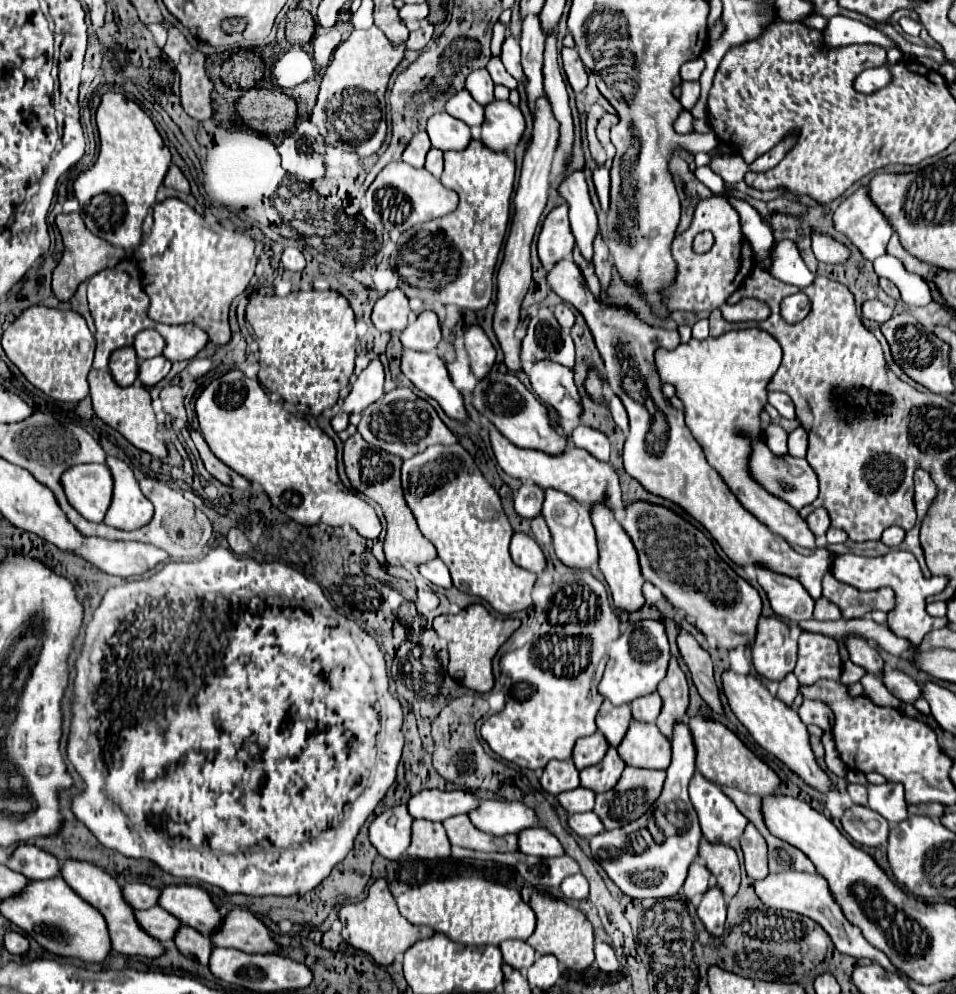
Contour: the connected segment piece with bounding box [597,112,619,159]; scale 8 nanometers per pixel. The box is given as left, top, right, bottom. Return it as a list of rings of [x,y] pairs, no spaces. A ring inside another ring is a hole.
[[[605,113],[597,126],[597,135],[601,141],[608,159],[612,159],[615,156],[616,149],[613,144],[611,144],[609,133],[612,126],[619,122],[618,117],[615,114]]]

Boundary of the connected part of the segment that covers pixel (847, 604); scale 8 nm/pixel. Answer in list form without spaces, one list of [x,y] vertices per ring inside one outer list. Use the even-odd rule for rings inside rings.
[[[832,574],[824,576],[822,586],[824,586],[824,596],[840,606],[842,616],[846,620],[864,618],[874,610],[882,610],[882,612],[894,610],[894,592],[890,588],[862,592],[862,590],[856,590],[854,586],[838,582]]]

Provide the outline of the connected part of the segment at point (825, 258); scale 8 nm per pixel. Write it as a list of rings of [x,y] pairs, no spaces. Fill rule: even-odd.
[[[820,232],[812,234],[812,252],[824,264],[846,264],[850,258],[850,250],[844,244]]]

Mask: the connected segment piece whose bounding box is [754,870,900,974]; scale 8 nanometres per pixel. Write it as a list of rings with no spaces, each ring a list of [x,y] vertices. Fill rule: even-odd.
[[[788,870],[788,872],[780,872],[780,874],[768,874],[764,880],[758,880],[756,884],[756,894],[760,896],[760,900],[770,906],[770,908],[778,908],[778,910],[790,910],[790,912],[796,912],[796,914],[802,914],[802,916],[808,916],[812,918],[814,922],[818,922],[832,938],[834,946],[842,952],[842,954],[848,954],[848,956],[854,956],[854,958],[870,958],[872,962],[878,962],[880,966],[884,966],[886,970],[890,972],[898,972],[892,962],[888,960],[888,956],[884,952],[880,952],[878,948],[874,948],[872,944],[868,944],[868,940],[862,936],[862,932],[850,924],[840,906],[834,902],[830,890],[828,890],[828,884],[822,876],[816,874],[808,874],[808,872],[796,872],[796,870]]]

